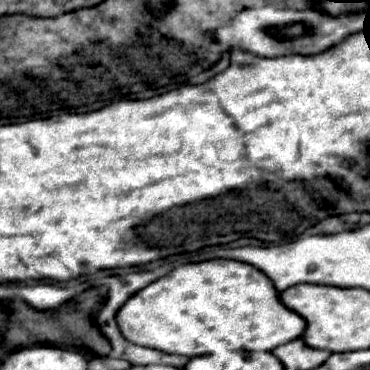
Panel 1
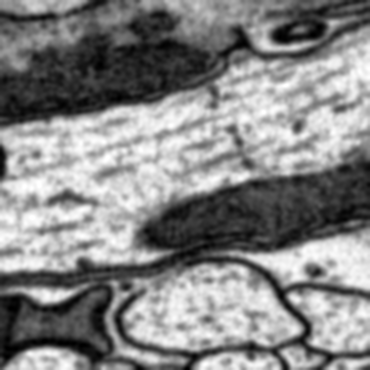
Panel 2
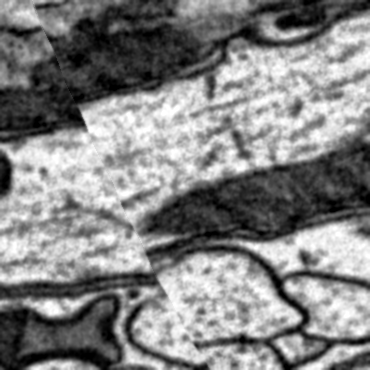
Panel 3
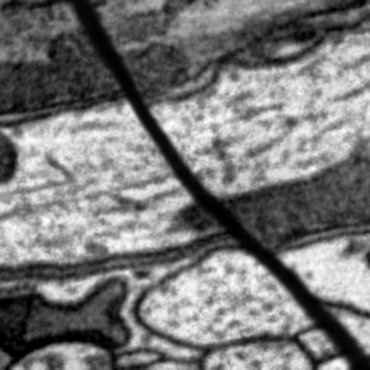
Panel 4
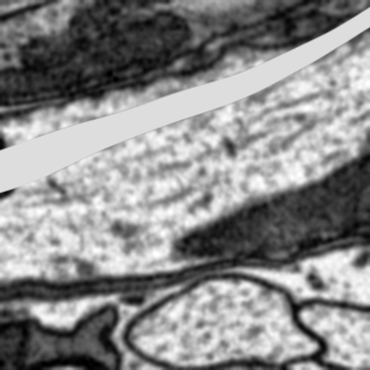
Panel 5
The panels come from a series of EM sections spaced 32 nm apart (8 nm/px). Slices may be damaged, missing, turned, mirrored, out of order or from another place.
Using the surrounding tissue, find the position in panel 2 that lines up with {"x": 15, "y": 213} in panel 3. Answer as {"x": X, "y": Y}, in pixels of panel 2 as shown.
{"x": 12, "y": 202}

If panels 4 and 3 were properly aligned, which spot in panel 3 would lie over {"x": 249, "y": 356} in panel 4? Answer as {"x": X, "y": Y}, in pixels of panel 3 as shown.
{"x": 228, "y": 357}

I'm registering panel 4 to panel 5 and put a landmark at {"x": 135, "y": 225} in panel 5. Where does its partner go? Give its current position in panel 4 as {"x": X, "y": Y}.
{"x": 142, "y": 200}

